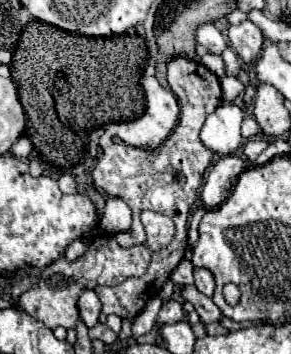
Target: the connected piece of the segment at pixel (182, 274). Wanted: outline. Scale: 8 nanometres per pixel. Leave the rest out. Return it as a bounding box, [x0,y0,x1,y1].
[171,260,193,288]

